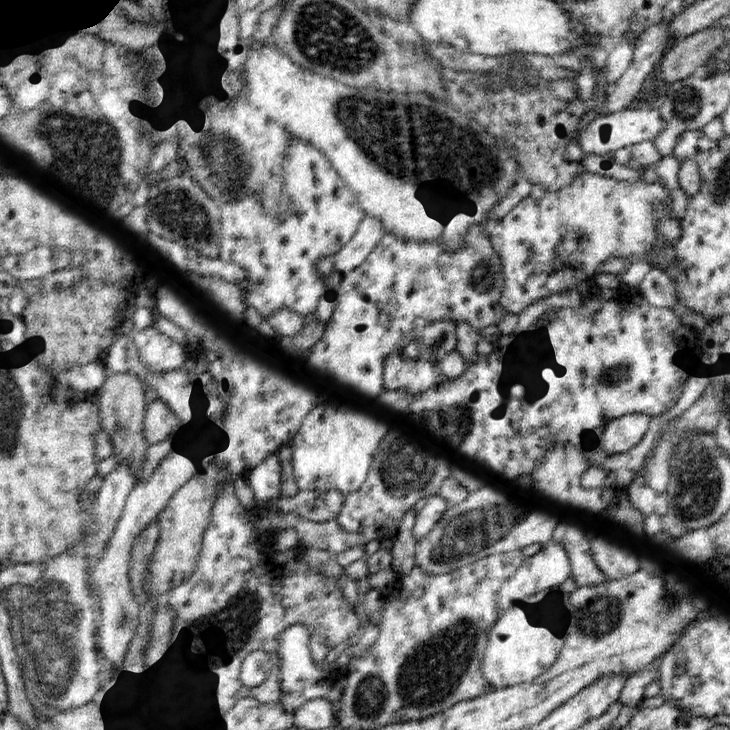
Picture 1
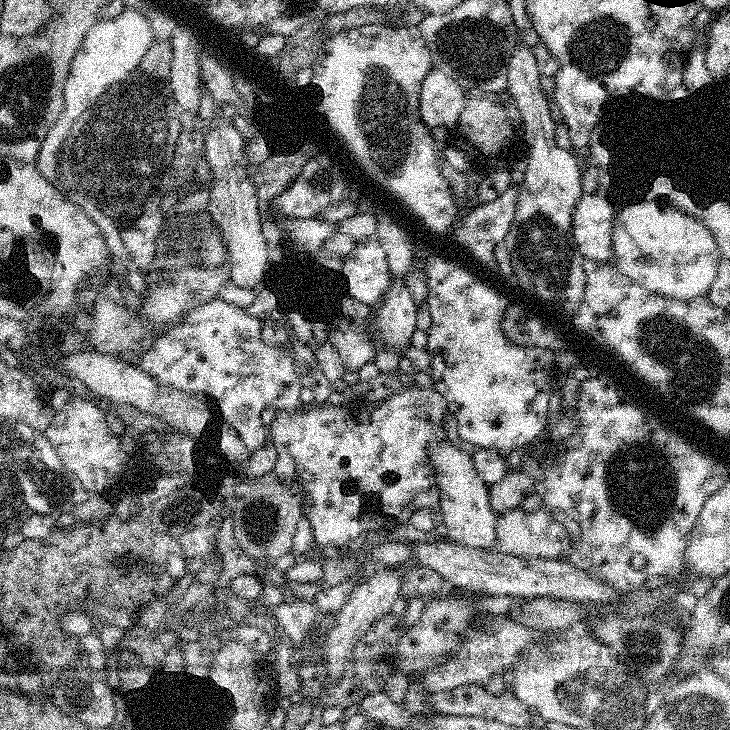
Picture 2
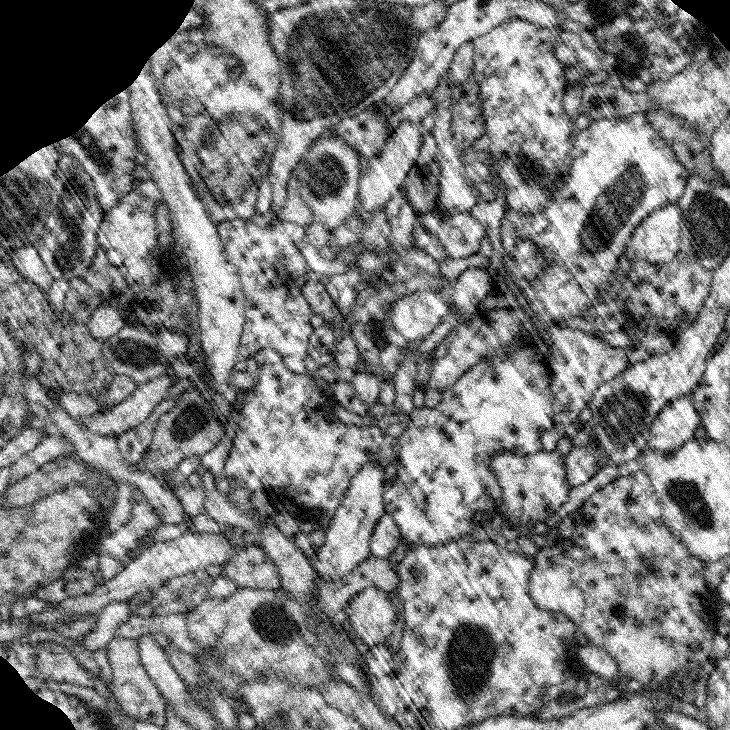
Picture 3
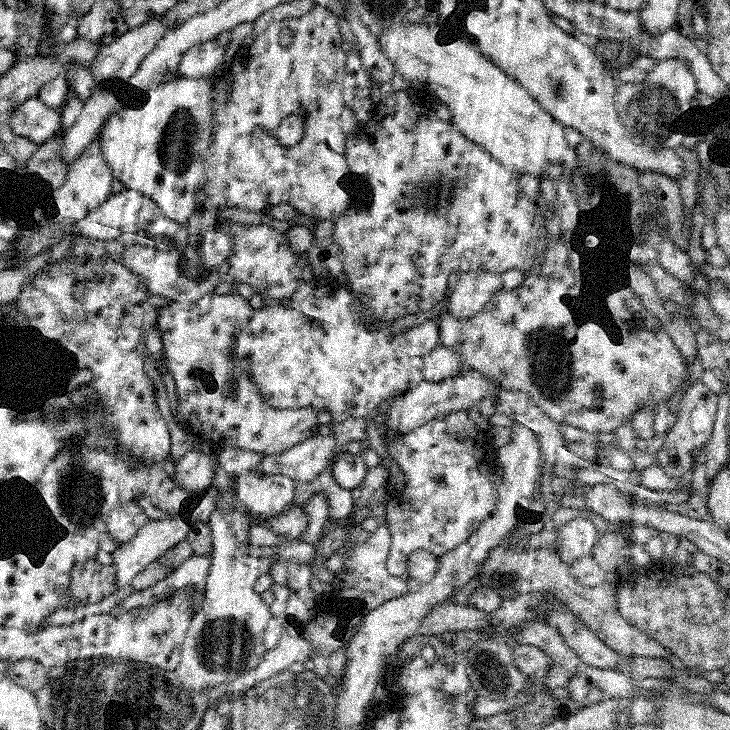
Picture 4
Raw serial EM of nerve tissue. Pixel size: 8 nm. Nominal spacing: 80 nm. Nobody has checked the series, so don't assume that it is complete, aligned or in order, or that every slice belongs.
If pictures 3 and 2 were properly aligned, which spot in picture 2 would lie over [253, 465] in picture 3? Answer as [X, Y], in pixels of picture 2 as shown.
[339, 512]

